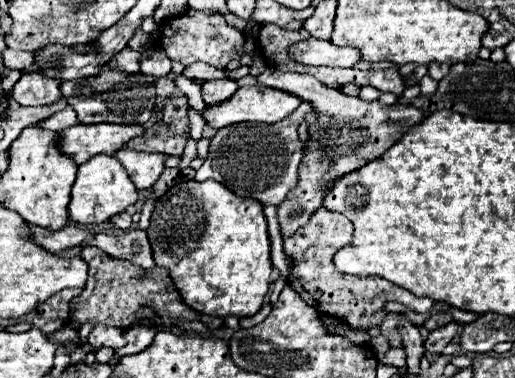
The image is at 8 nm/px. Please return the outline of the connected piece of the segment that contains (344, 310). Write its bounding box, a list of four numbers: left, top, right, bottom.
[283,208,399,328]

